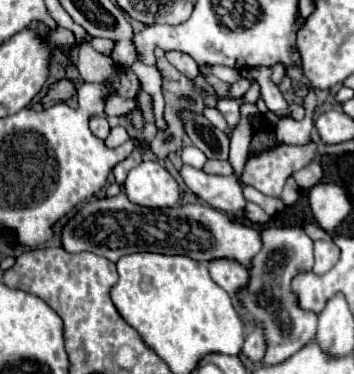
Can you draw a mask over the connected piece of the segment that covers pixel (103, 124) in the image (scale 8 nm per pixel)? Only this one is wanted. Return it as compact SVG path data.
M98 115L90 117L90 131L92 131L96 137L100 137L100 139L106 139L106 135L108 135L108 131L110 131L110 127L108 127L108 121L106 121L104 117L98 117Z

